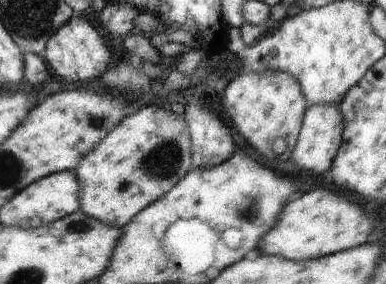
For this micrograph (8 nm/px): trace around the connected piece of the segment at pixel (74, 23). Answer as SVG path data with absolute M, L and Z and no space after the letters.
M73 16L47 41L43 57L49 68L67 82L75 84L77 79L87 82L99 78L108 68L111 52L103 42L103 38L89 21Z

